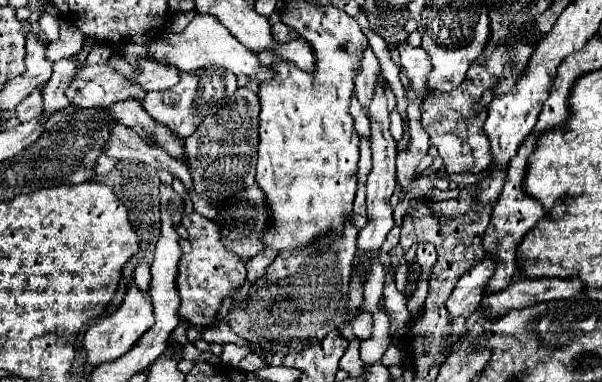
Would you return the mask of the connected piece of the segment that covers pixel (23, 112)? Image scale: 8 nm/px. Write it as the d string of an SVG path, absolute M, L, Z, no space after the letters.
M38 87L36 91L32 91L32 95L28 99L24 99L18 107L16 107L16 115L20 121L28 121L34 119L36 115L40 115L44 111L44 103L42 103L42 87Z

